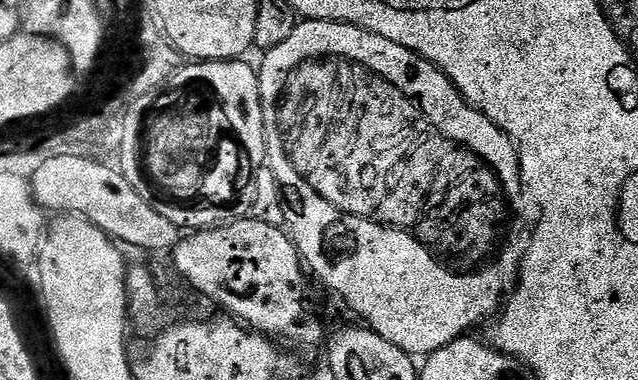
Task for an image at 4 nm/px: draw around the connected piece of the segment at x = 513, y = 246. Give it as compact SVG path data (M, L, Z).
M303 19L292 30L292 34L287 41L280 42L280 46L269 49L266 56L258 68L258 81L260 82L260 94L262 95L262 109L264 110L264 122L266 123L267 140L267 161L276 178L276 182L282 188L282 200L286 204L286 223L290 238L297 246L301 254L305 267L311 273L314 272L355 312L362 316L361 323L370 328L380 338L392 342L392 346L400 346L408 355L415 358L425 358L431 352L440 350L448 346L448 342L459 340L461 336L467 335L477 324L482 324L486 319L493 317L499 311L500 305L507 299L508 293L517 285L518 272L522 269L522 257L526 255L526 246L528 243L528 228L526 232L526 200L524 189L522 187L522 170L518 165L518 150L513 140L506 133L501 132L490 119L473 104L468 103L458 92L457 86L432 62L428 62L417 52L408 50L404 46L396 46L396 42L388 42L388 38L380 38L380 34L372 34L363 28L357 28L351 24L341 24L331 20L308 20Z

